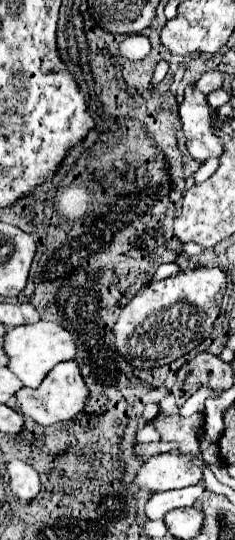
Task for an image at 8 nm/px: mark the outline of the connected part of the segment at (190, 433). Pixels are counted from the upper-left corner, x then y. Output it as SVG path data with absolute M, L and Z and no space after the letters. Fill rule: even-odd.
M193 414L189 418L181 418L181 416L157 416L155 420L151 420L151 424L159 430L161 440L167 442L177 442L179 450L183 454L189 454L193 457L201 457L199 452L199 442L204 436L204 428L200 426L205 424L205 414Z

